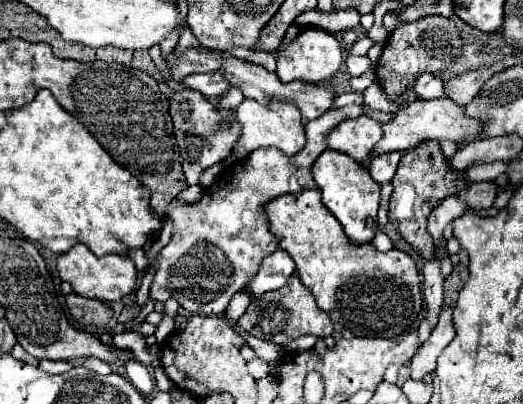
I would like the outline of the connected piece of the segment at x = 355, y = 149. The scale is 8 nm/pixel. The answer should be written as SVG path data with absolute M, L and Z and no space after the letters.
M362 115L358 119L340 123L328 135L328 149L354 157L354 161L368 167L370 153L372 153L374 145L382 139L382 133L384 133L382 125L376 119Z

